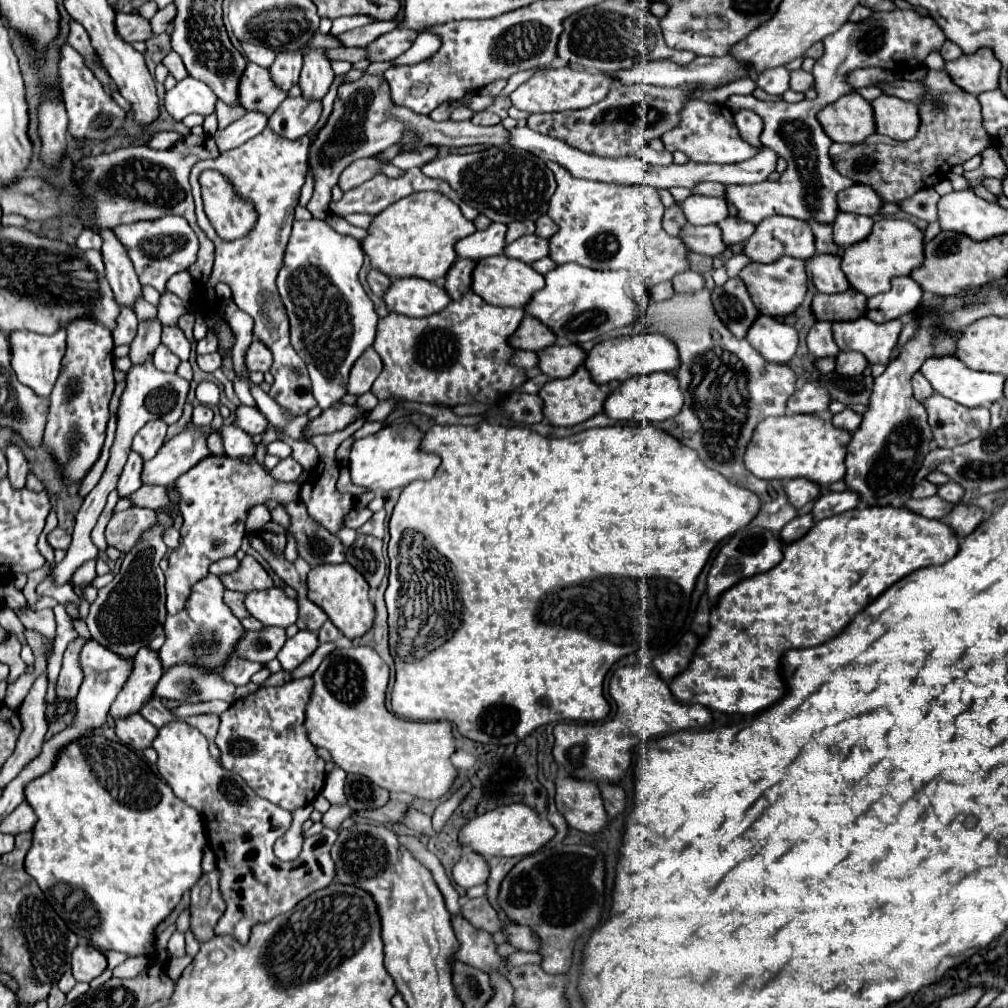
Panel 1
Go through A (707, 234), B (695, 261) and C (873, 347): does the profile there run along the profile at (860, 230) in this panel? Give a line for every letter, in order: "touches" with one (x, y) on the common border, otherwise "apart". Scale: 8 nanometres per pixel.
A: apart
B: apart
C: apart

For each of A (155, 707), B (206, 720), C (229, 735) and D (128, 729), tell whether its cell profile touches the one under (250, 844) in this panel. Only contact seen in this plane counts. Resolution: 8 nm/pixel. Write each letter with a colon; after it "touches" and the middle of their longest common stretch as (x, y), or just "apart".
A: touches (168, 722)
B: touches (197, 730)
C: touches (252, 788)
D: touches (155, 736)

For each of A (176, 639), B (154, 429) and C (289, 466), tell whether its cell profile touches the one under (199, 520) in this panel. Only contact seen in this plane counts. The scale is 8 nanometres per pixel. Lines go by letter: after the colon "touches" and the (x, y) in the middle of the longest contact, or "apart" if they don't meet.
A: touches (189, 595)
B: apart
C: touches (280, 480)

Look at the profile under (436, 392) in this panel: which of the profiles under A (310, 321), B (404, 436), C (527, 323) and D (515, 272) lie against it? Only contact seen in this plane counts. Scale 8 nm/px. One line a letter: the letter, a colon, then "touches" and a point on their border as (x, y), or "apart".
A: touches (376, 331)
B: apart
C: touches (513, 333)
D: touches (494, 304)

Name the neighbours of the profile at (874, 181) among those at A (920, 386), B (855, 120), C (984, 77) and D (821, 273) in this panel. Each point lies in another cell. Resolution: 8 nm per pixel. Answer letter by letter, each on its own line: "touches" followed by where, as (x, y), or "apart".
A: apart
B: touches (855, 143)
C: touches (957, 84)
D: apart

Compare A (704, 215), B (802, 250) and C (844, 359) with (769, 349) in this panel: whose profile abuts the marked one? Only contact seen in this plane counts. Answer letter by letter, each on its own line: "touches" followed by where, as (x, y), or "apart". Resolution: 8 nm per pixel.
A: apart
B: apart
C: apart

